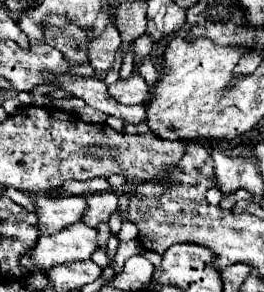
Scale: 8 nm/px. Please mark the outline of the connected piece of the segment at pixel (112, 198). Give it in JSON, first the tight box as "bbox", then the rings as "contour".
{"bbox":[86,191,118,221],"contour":[[[114,191],[88,195],[86,201],[88,201],[88,205],[98,205],[98,219],[100,221],[104,221],[106,217],[110,217],[112,211],[118,207],[118,195]]]}

